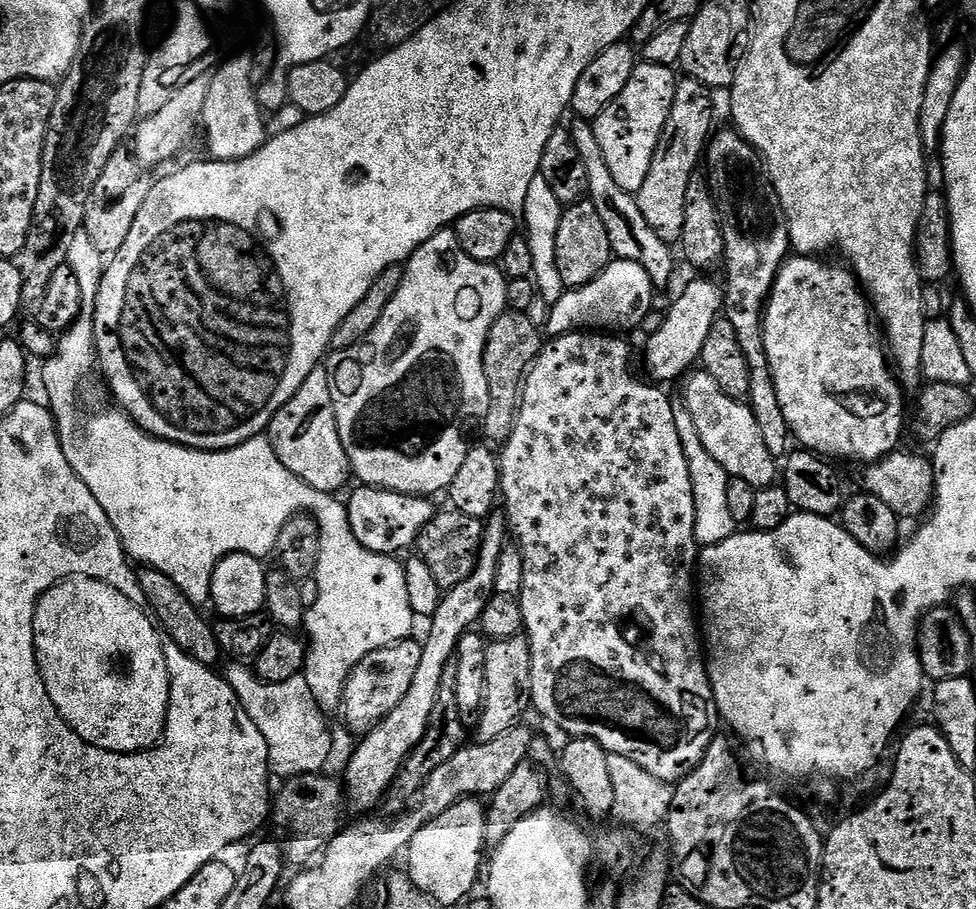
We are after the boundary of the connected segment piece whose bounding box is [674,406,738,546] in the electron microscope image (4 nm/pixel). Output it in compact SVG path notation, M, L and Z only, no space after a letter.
M683 406L674 407L674 422L678 426L678 438L682 438L682 450L686 454L686 462L690 466L690 478L694 486L694 510L696 511L696 543L700 546L717 544L737 531L738 525L730 518L726 490L728 489L728 471L710 455L710 450L702 446L702 438L698 438L698 426L694 426L694 418Z

